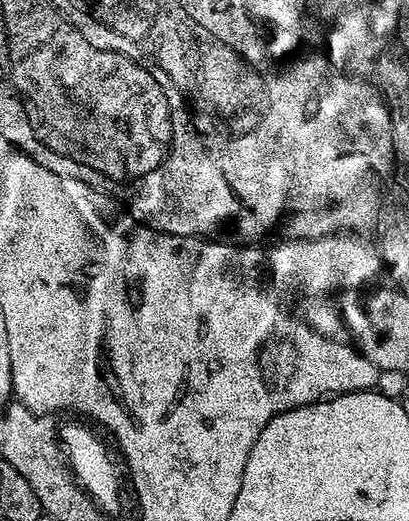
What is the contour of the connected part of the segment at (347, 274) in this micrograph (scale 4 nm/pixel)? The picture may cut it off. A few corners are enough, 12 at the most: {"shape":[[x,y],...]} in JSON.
{"shape":[[353,232],[290,238],[269,278],[309,296],[360,291],[382,273]]}

